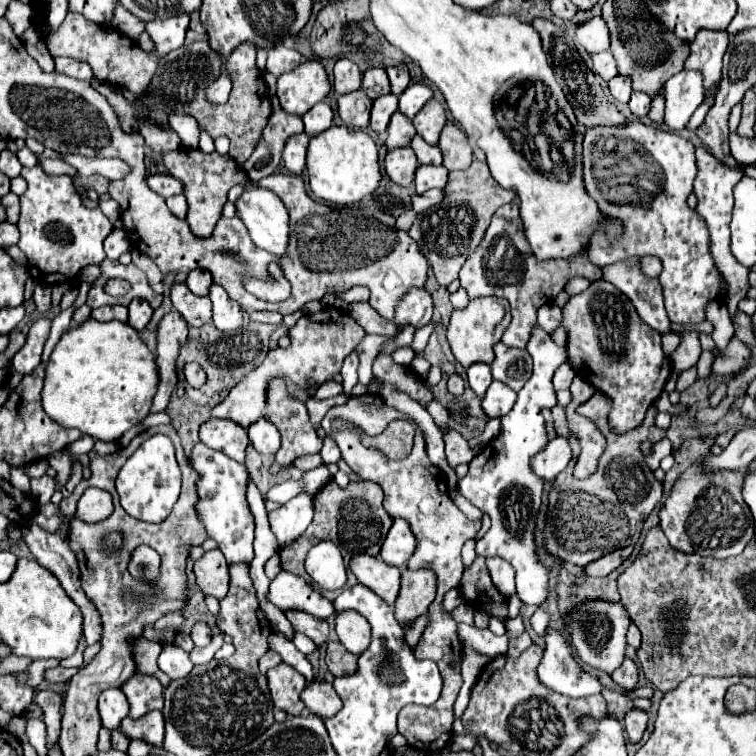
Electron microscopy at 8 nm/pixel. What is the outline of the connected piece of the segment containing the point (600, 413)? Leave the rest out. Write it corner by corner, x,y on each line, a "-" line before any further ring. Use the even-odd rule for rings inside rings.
595,393
587,403
577,407
577,413
597,423
601,433
607,437
607,449
599,459
599,469
589,479
573,477
573,463
557,475
549,493
549,511
545,527
545,549
571,565
589,565
605,553
635,545
643,521
657,507
663,493
663,483
655,479
651,469
645,465
639,445
643,441
659,441
665,431
655,427
655,407
647,411
645,421
629,433
617,435
609,429
609,397

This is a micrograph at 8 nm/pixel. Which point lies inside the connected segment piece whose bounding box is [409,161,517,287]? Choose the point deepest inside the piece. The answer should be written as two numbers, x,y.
447,234

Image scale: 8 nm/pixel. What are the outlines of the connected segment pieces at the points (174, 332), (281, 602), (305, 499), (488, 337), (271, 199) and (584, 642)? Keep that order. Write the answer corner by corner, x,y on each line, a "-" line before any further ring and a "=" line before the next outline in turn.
171,311
163,315
157,327
157,365
159,365
159,375
161,383
157,389
157,395
153,399
151,413
165,411
169,405
169,397
177,385
177,353
181,345
187,341
187,323
185,319
177,313
=
281,571
271,581
267,597
275,607
283,611
301,609
319,619
327,619
335,613
333,603
329,599
325,599
319,591
315,591
303,577
295,577
293,573
287,571
=
307,493
297,495
275,511
269,511
269,523
279,548
287,547
305,533
313,521
313,499
=
479,297
469,301
465,309
455,309
447,327
447,339
455,359
467,369
473,363
491,363
493,345
501,341
503,331
509,325
509,305
499,297
=
247,189
235,203
237,217
245,223
253,243
277,257
287,255
289,213
283,201
269,189
=
589,601
567,615
567,631
569,631
569,641
575,649
575,655
583,663
603,669
609,675
621,665
625,657
627,627
629,627
629,615
621,603

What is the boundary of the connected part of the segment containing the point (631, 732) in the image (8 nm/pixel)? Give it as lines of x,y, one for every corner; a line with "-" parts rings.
631,709
627,715
625,715
625,729
627,729
627,735
633,743
641,741
645,729
647,729
647,713
641,711
641,709

